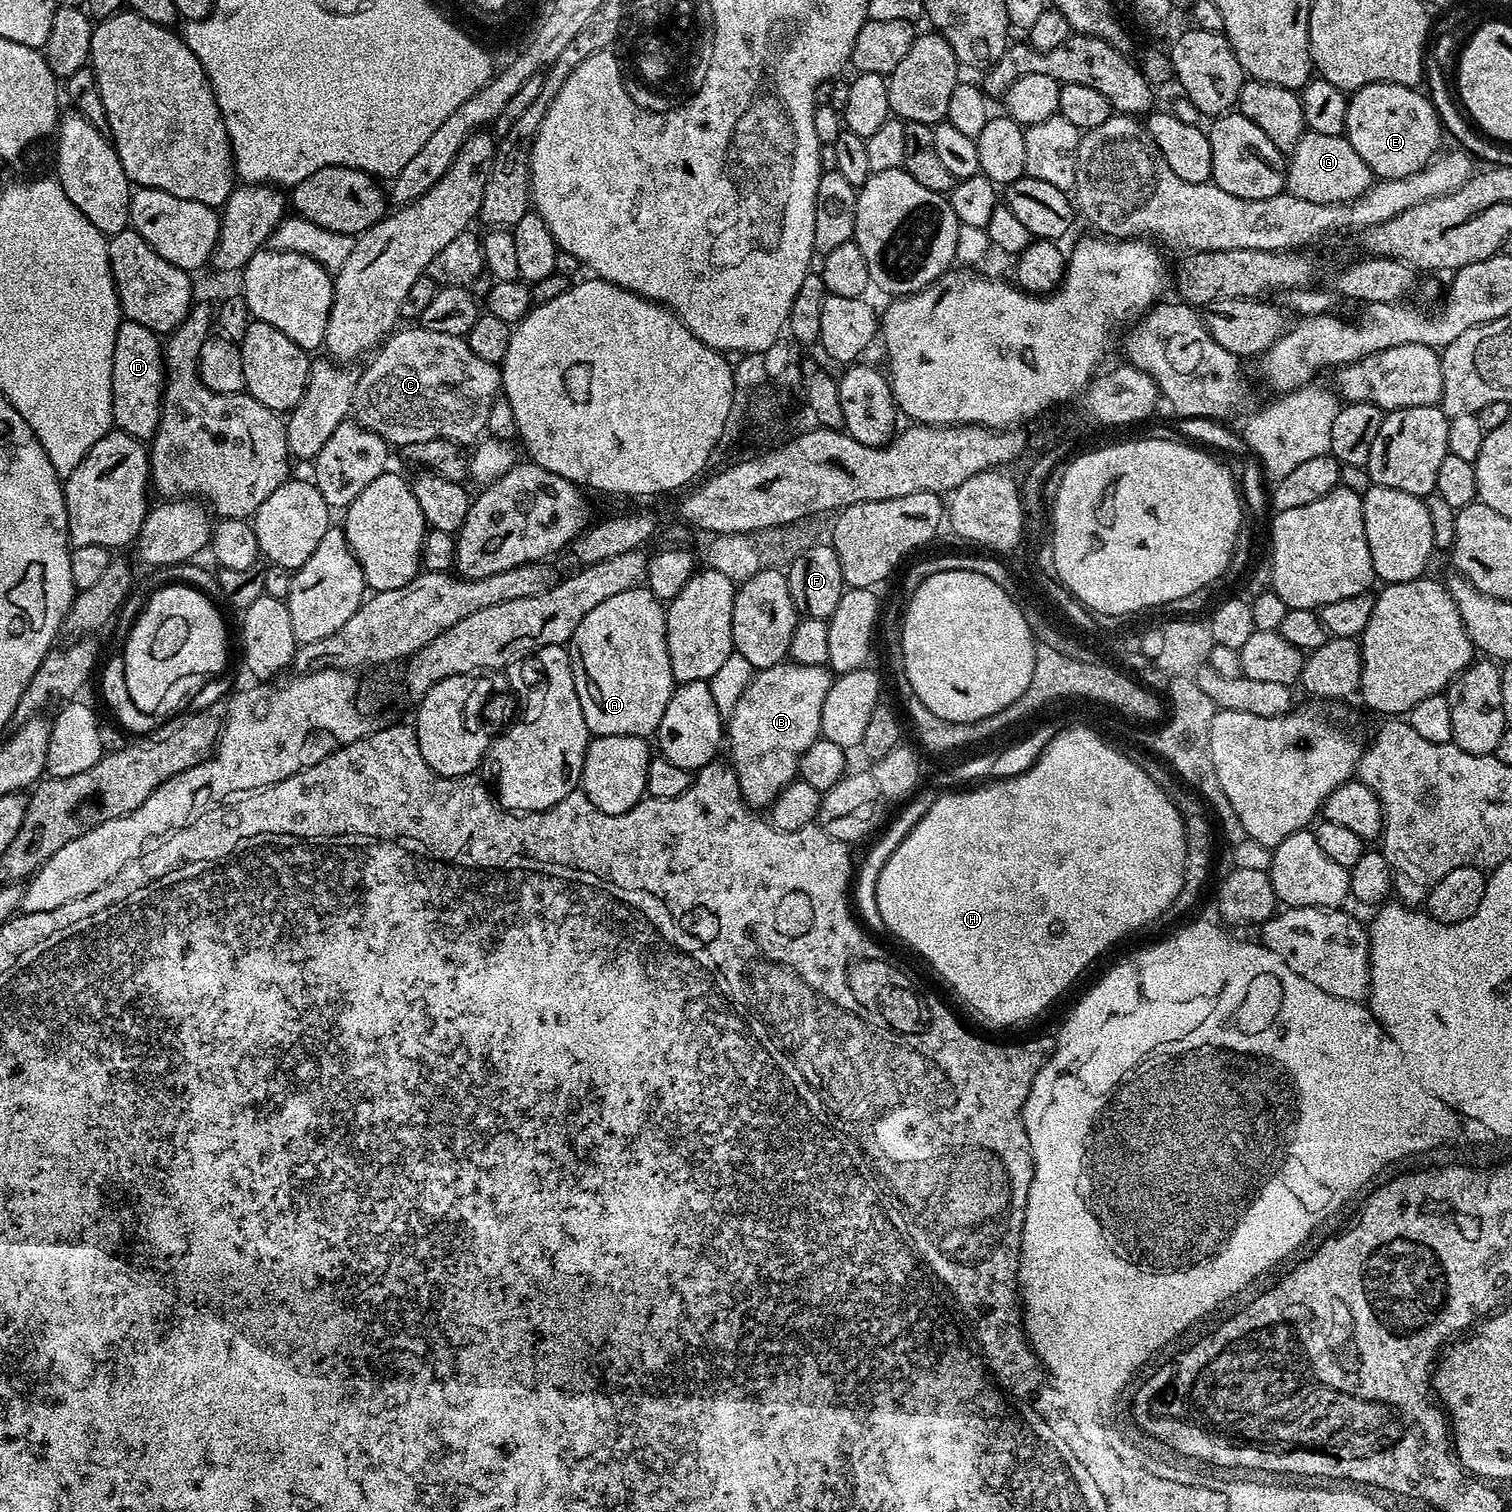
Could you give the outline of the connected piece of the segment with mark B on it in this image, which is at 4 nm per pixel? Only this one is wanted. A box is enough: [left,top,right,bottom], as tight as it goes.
[726,662,834,805]

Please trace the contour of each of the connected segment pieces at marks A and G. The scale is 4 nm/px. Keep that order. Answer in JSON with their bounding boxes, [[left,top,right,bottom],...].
[[570,586,674,738],[1286,131,1374,204]]

